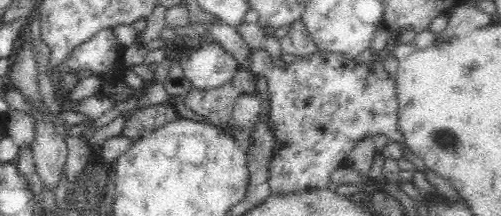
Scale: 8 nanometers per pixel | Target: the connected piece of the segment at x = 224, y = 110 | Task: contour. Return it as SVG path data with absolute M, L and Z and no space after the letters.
M238 68L234 79L220 89L192 89L183 99L186 107L201 117L202 122L218 126L224 132L230 132L246 153L251 148L251 130L239 127L232 119L234 101L242 93L254 94L256 75Z

